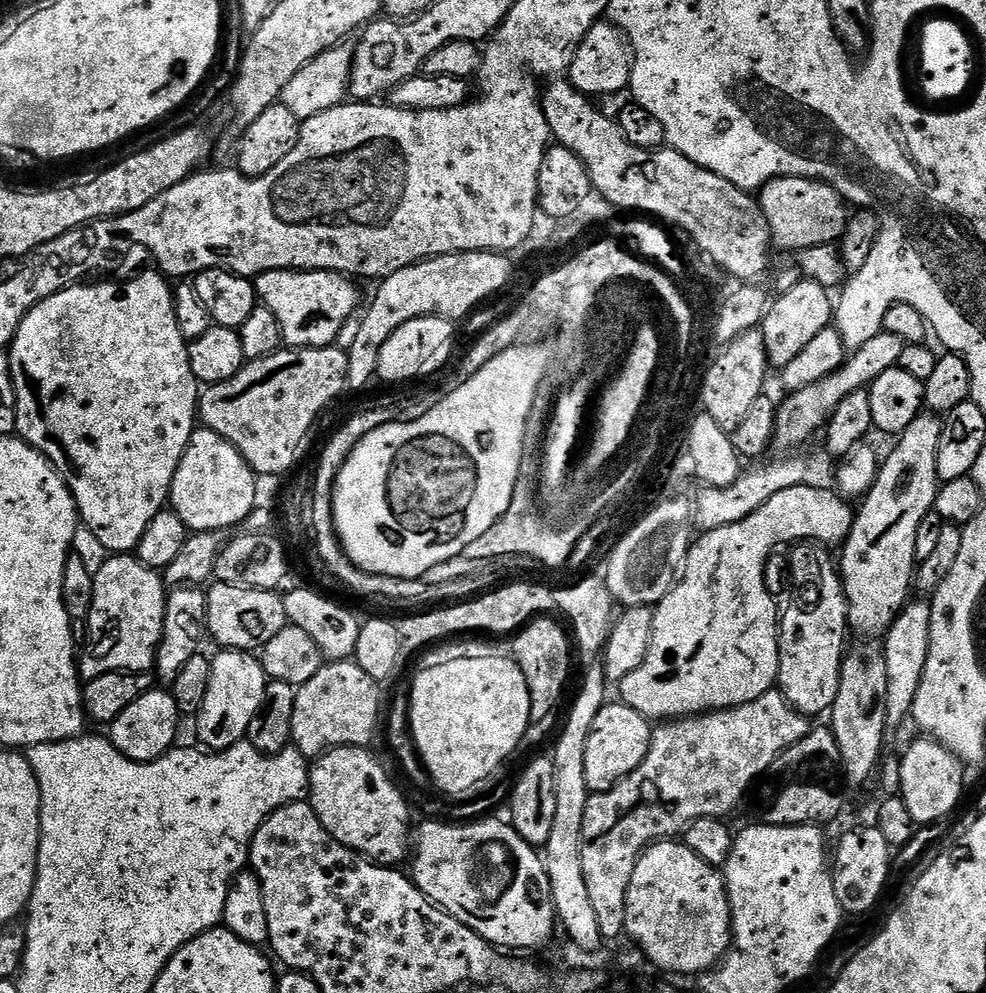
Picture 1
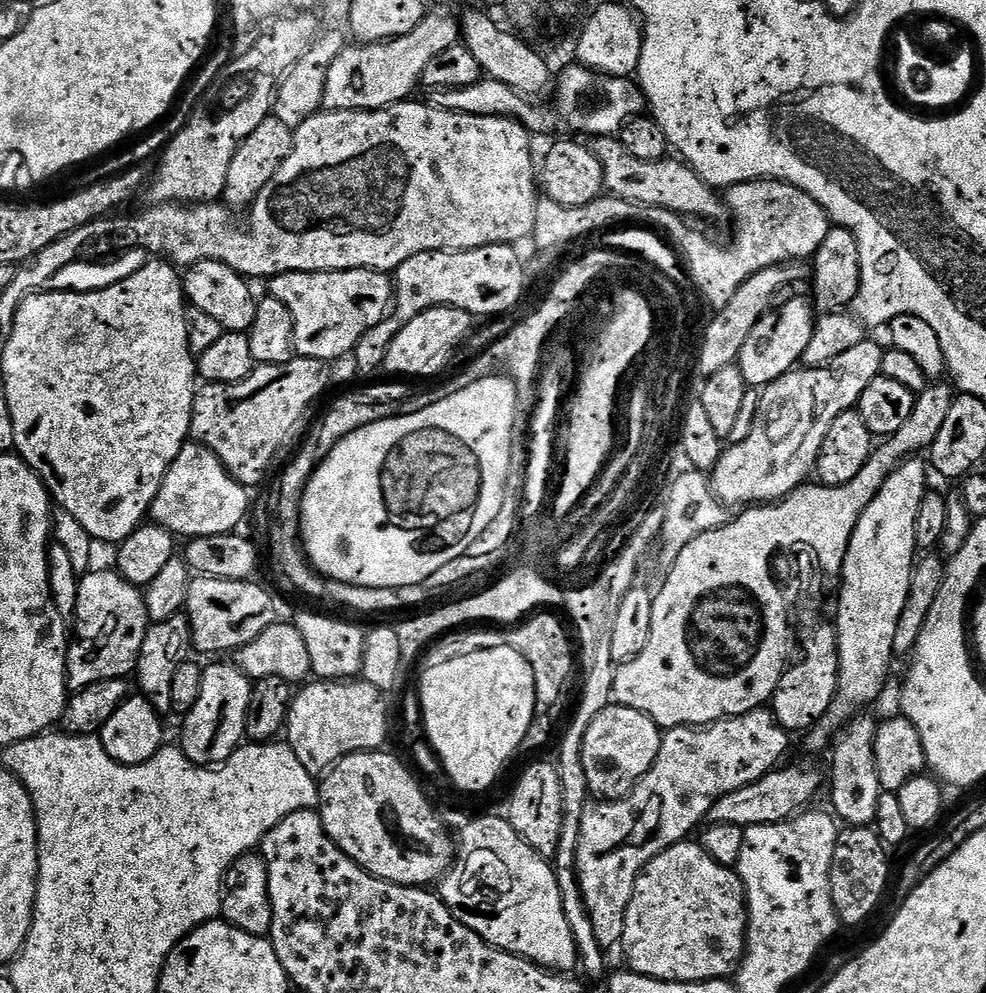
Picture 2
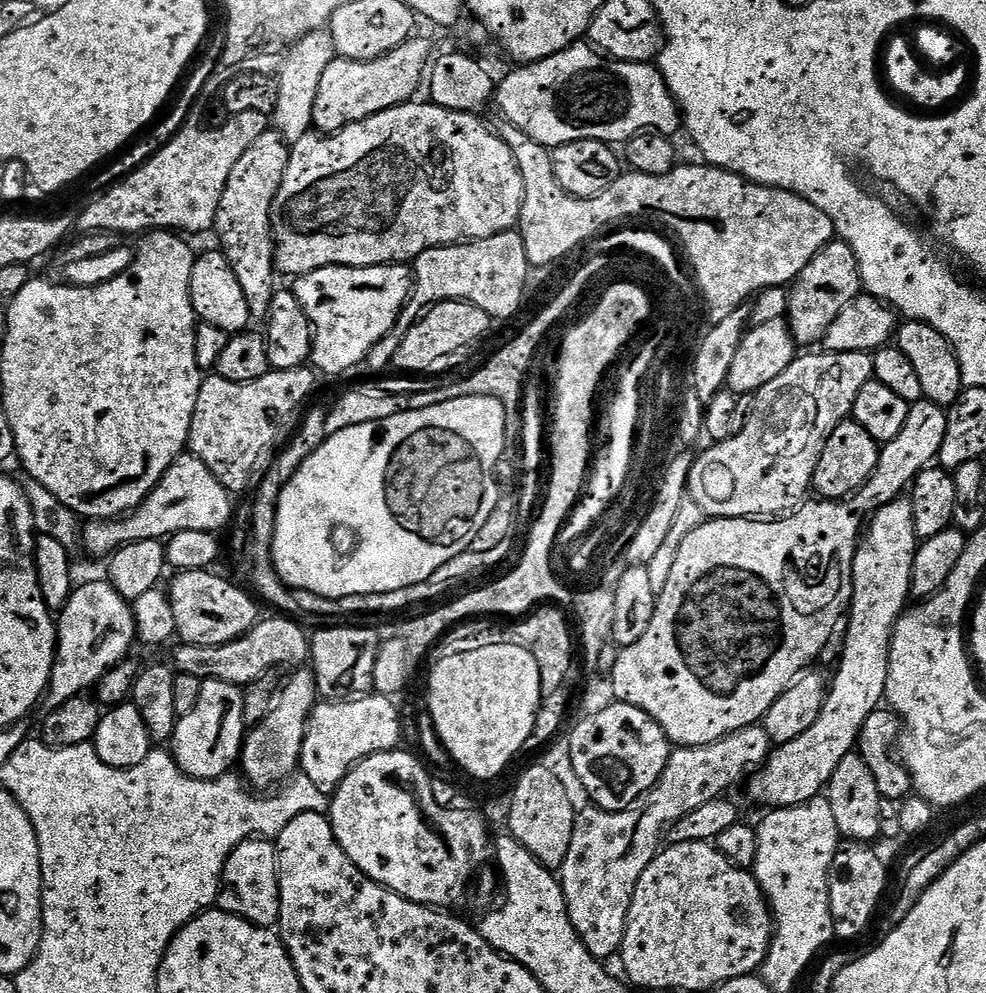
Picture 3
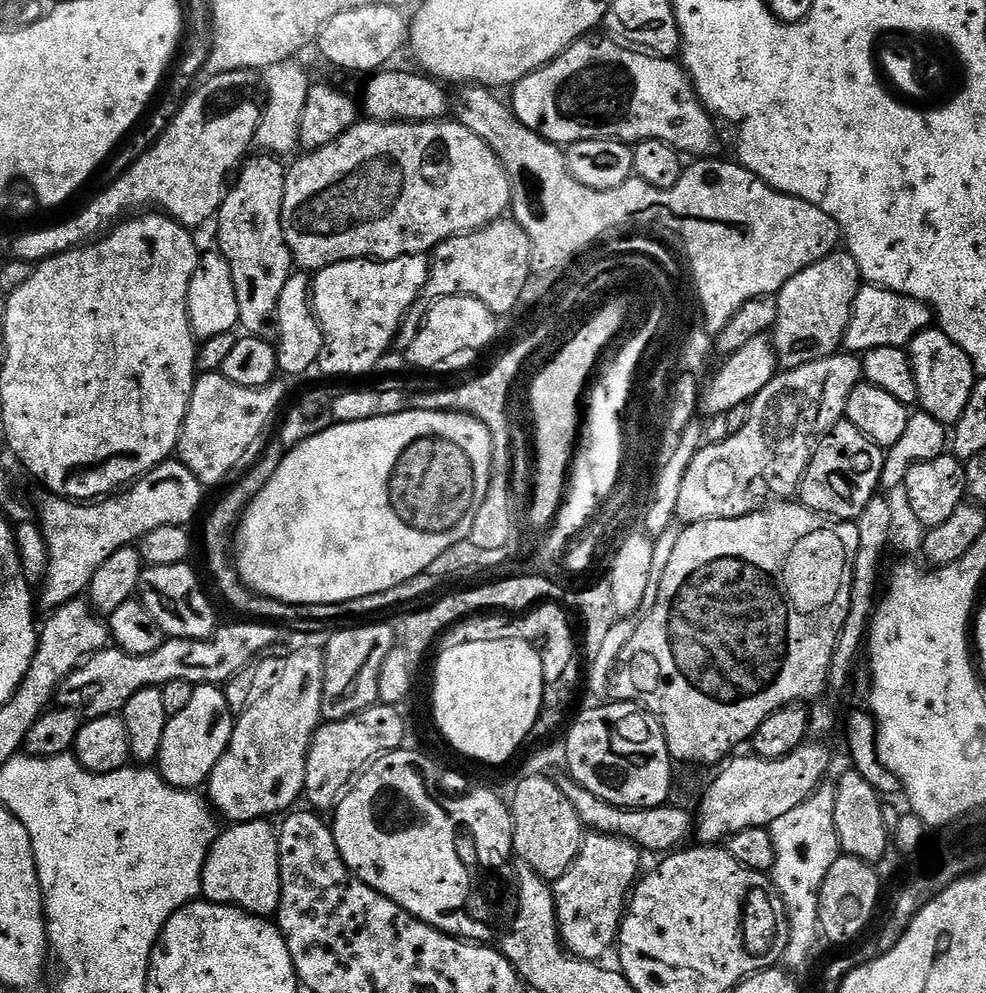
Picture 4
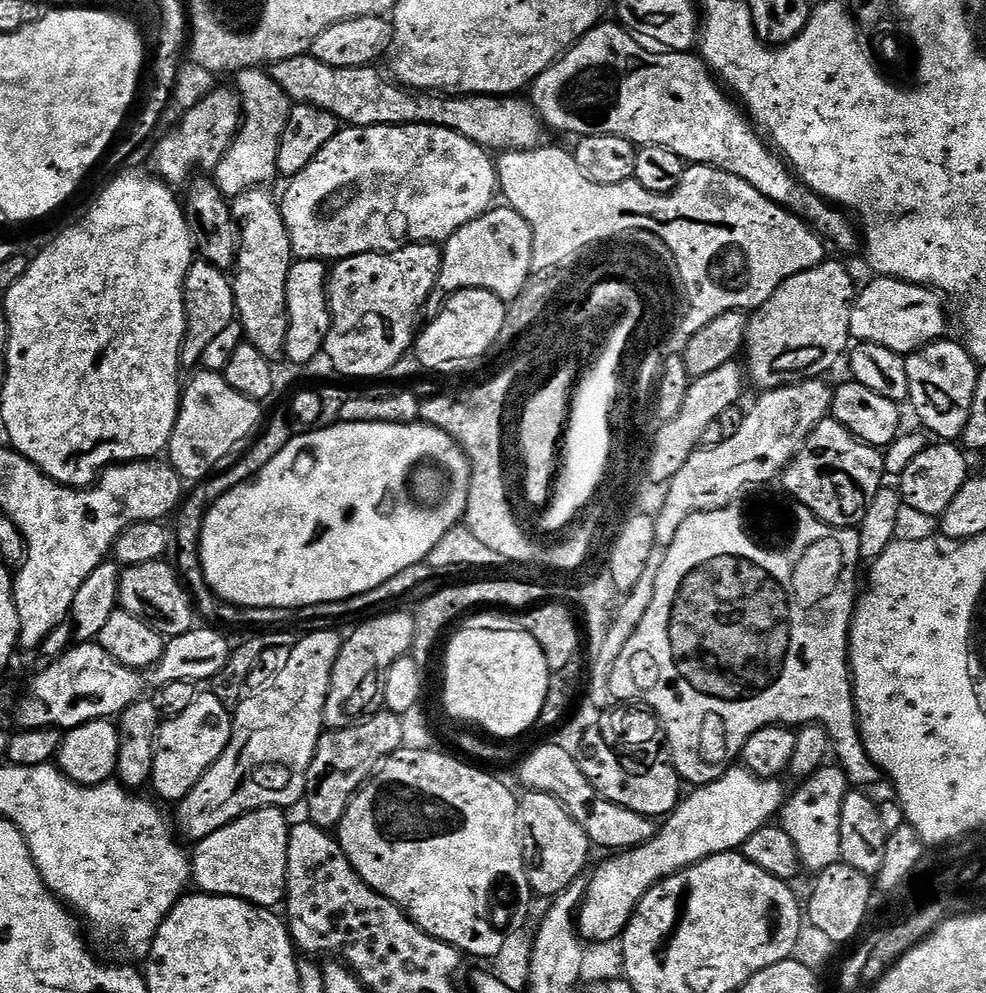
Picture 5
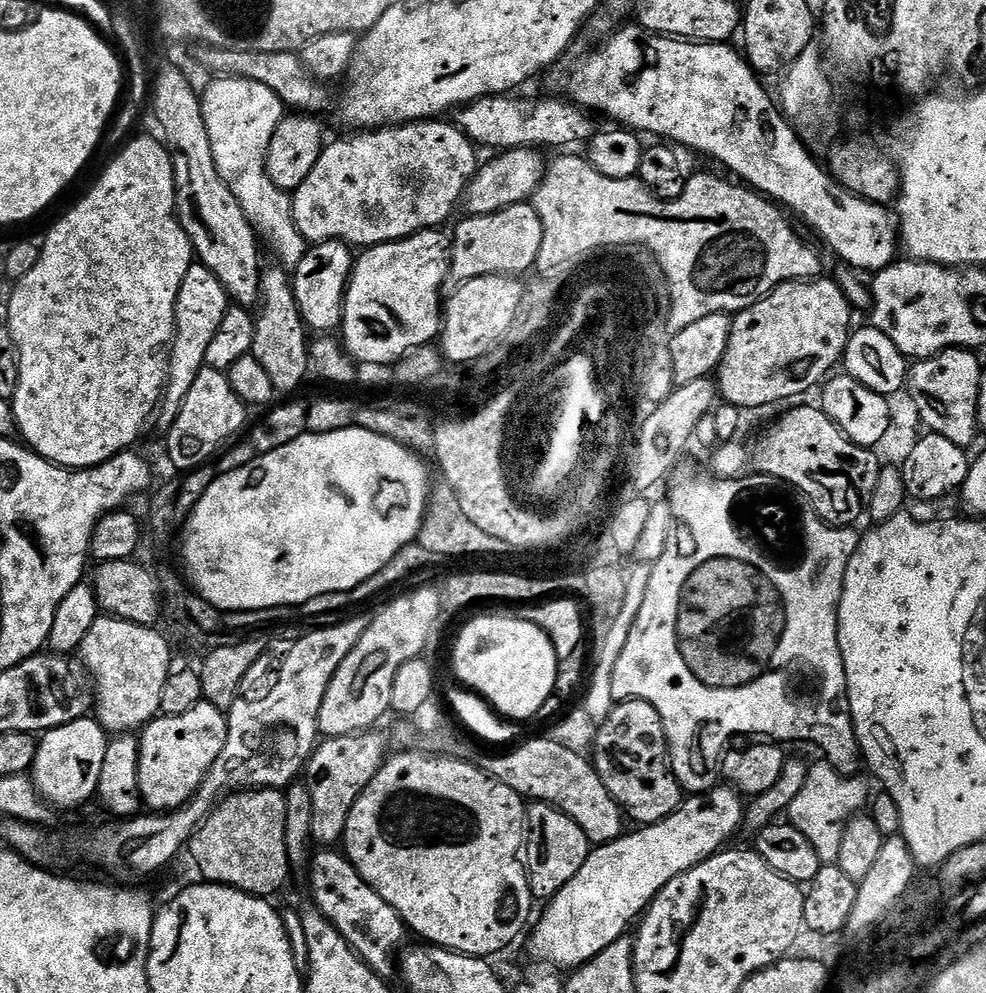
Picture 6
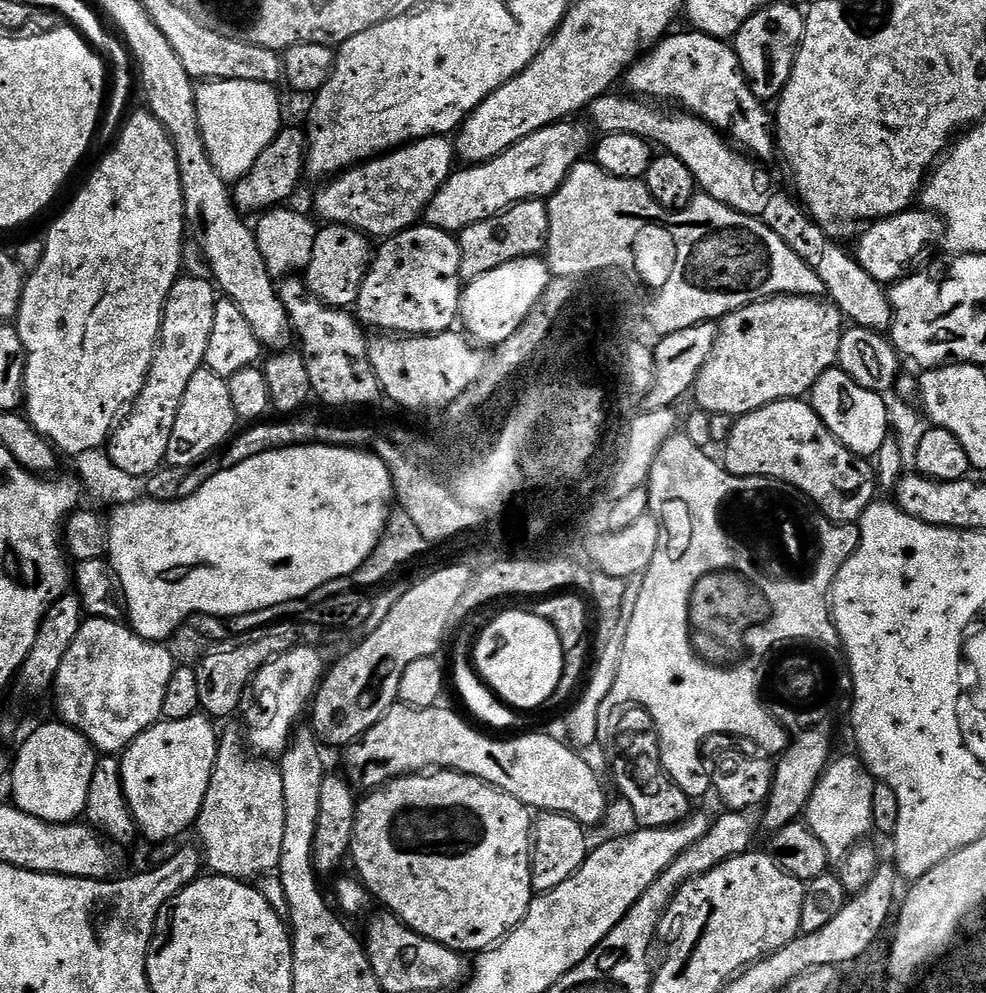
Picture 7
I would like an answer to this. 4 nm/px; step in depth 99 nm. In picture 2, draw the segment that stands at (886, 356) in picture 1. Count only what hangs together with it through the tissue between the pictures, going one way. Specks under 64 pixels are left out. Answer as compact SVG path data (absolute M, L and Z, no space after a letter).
M865 338L858 342L858 346L854 346L854 350L846 350L846 354L840 356L835 366L800 366L764 387L760 392L757 416L754 418L750 434L746 434L744 440L735 441L731 445L733 448L725 447L720 461L710 473L711 488L720 503L725 506L764 506L769 502L783 500L805 483L813 475L816 460L822 450L822 442L826 442L826 434L830 434L834 418L838 418L838 414L843 412L853 411L859 405L862 390L866 390L866 386L870 386L870 382L874 382L874 378L880 375L884 353L885 349L879 348L872 338Z

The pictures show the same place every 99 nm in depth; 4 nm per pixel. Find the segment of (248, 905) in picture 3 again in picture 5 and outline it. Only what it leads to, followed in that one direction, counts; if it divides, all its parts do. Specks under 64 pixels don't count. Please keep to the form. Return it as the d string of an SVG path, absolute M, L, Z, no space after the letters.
M259 808L247 812L234 822L222 826L222 830L214 830L206 838L202 838L191 849L192 880L197 884L201 893L210 896L229 896L257 904L260 908L275 909L276 904L283 905L288 891L288 829L290 820L287 820L283 808Z

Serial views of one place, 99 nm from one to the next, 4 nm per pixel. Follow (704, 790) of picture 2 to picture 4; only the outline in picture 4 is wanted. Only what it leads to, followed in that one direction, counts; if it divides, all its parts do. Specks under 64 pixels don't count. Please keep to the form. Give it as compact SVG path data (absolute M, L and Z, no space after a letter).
M601 832L585 835L578 858L574 858L570 870L552 884L560 939L571 955L580 960L600 962L611 948L613 951L620 934L620 922L624 919L626 901L641 875L640 856L641 849L624 836Z

